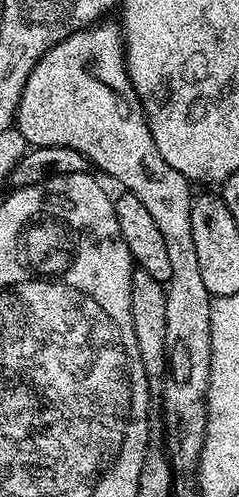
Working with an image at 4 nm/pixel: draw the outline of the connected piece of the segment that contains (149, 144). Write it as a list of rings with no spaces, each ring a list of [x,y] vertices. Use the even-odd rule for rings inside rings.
[[[99,22],[92,24],[90,27],[82,28],[68,38],[64,38],[64,42],[60,42],[52,50],[48,50],[44,54],[44,58],[40,58],[40,62],[36,62],[32,74],[28,74],[28,82],[24,86],[24,94],[20,98],[16,127],[18,132],[25,138],[27,145],[35,148],[68,146],[72,150],[80,150],[80,154],[84,154],[84,158],[88,158],[95,169],[99,168],[97,171],[103,177],[111,176],[116,183],[123,184],[121,187],[125,191],[130,192],[136,198],[140,198],[140,202],[144,202],[144,207],[148,209],[148,214],[152,214],[153,220],[156,221],[156,226],[160,226],[160,234],[164,234],[164,238],[166,239],[168,259],[172,266],[172,278],[164,286],[166,289],[166,314],[168,317],[168,334],[166,335],[166,363],[168,371],[166,373],[166,385],[164,386],[160,409],[164,421],[164,447],[166,455],[170,458],[170,467],[174,469],[175,473],[193,473],[198,467],[198,459],[202,453],[204,438],[206,437],[206,401],[210,395],[210,367],[212,366],[212,330],[210,329],[210,302],[212,297],[208,286],[204,286],[204,278],[200,275],[200,262],[196,255],[196,242],[192,242],[192,210],[190,209],[192,203],[192,191],[190,192],[190,188],[192,188],[192,184],[191,181],[184,178],[184,174],[172,170],[172,166],[168,166],[168,162],[164,162],[164,157],[160,155],[160,150],[156,150],[156,142],[152,138],[150,124],[146,121],[146,112],[142,108],[140,98],[132,86],[130,75],[126,73],[126,53],[122,42],[121,27],[117,23],[106,23]]]

